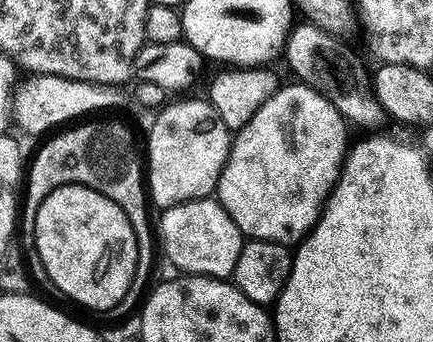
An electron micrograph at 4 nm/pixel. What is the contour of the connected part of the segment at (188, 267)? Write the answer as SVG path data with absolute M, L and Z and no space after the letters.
M216 197L196 198L190 202L180 202L174 206L164 207L159 222L159 246L165 249L165 254L169 257L169 262L173 266L178 266L178 271L186 275L206 274L208 278L228 279L235 268L235 260L239 260L239 252L243 245L243 235L241 229L231 220L231 216L223 207Z

